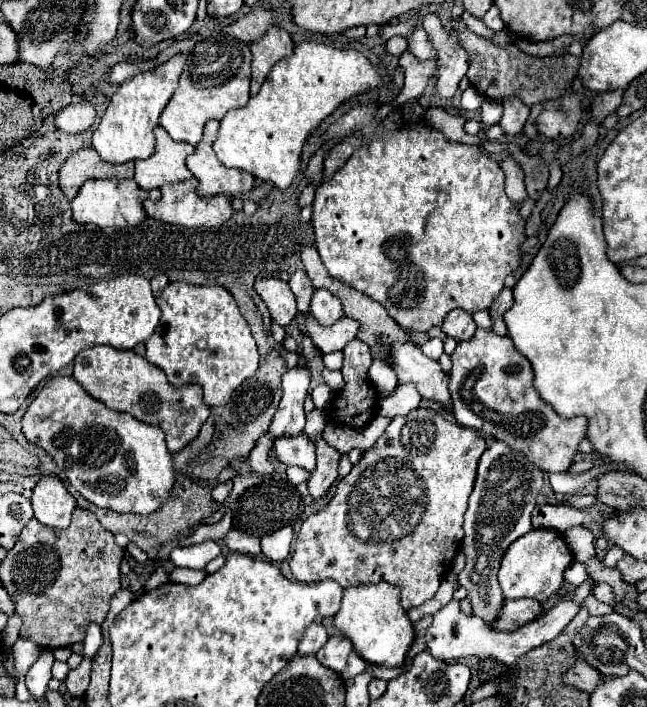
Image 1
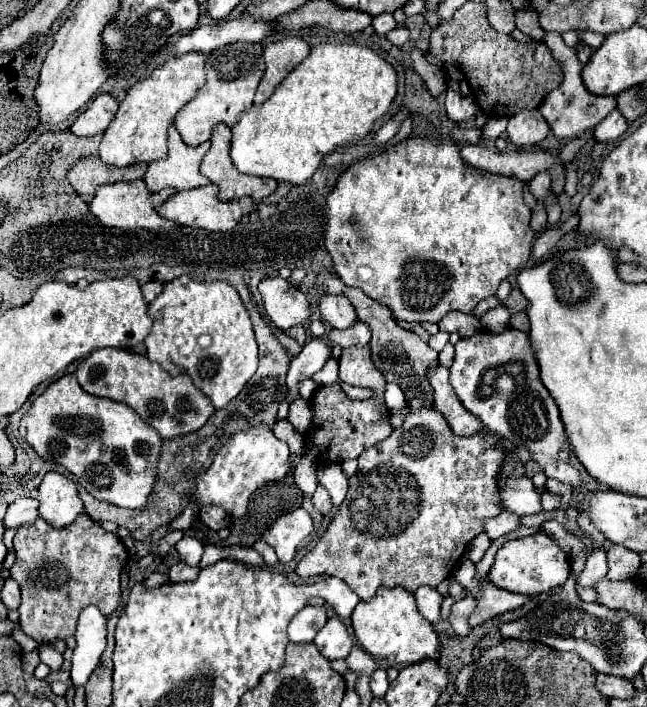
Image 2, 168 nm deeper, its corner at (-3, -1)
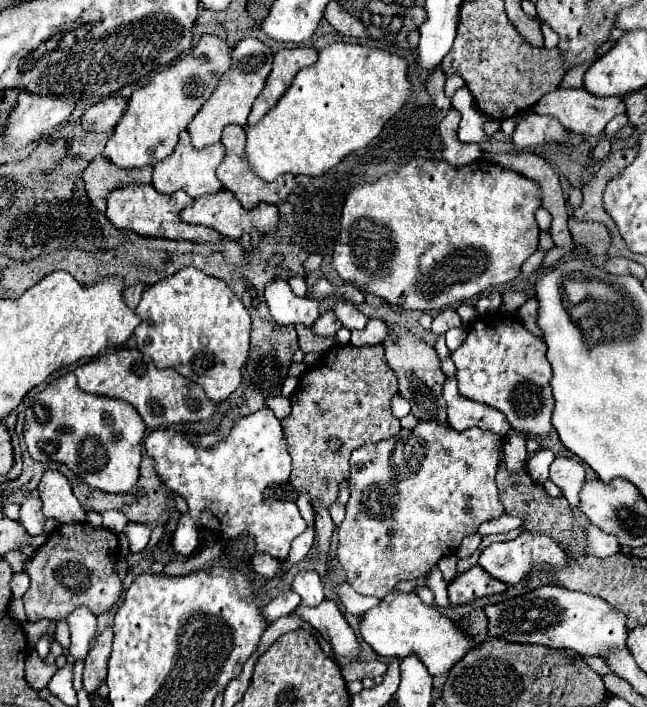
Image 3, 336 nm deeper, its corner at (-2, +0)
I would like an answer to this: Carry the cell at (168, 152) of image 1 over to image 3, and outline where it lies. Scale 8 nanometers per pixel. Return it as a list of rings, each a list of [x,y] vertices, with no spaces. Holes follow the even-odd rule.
[[[186,131],[180,133],[180,141],[170,157],[154,165],[152,185],[158,193],[174,193],[174,191],[186,191],[190,197],[202,197],[208,193],[216,193],[222,189],[222,183],[216,179],[216,167],[220,165],[220,159],[224,157],[224,145],[214,143],[204,149],[194,149],[190,143],[190,137]]]

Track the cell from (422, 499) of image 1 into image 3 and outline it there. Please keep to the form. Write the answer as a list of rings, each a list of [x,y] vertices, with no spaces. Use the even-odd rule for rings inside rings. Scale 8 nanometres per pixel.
[[[418,421],[418,425],[414,429],[402,429],[396,437],[390,439],[382,439],[378,443],[372,445],[364,445],[360,449],[356,449],[350,457],[350,501],[346,503],[346,517],[344,521],[338,525],[338,551],[336,551],[336,559],[340,563],[340,567],[344,569],[344,577],[346,581],[360,593],[360,595],[372,595],[382,599],[384,595],[392,593],[394,587],[400,581],[410,581],[410,579],[420,579],[426,577],[442,557],[454,555],[456,549],[460,547],[462,539],[476,533],[476,529],[484,523],[484,521],[492,521],[504,515],[504,505],[498,497],[496,485],[494,485],[494,475],[498,471],[498,463],[500,463],[500,455],[504,455],[504,437],[492,433],[492,431],[482,431],[482,429],[468,429],[464,433],[458,433],[456,429],[452,429],[450,425],[440,425],[438,421]]]

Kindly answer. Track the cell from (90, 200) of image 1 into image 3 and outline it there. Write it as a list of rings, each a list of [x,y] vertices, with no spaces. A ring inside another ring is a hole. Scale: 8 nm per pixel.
[[[128,185],[128,187],[120,187],[108,193],[106,197],[106,217],[110,219],[110,223],[116,229],[126,229],[126,231],[134,231],[138,235],[144,237],[162,237],[162,239],[174,239],[174,241],[218,241],[222,235],[218,235],[216,231],[204,227],[204,225],[186,225],[180,221],[178,213],[192,205],[192,197],[188,197],[188,193],[184,191],[176,191],[172,195],[160,195],[152,185]]]

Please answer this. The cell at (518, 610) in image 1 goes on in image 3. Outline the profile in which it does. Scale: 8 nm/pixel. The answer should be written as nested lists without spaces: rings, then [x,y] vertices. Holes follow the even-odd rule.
[[[474,565],[466,573],[460,573],[448,587],[448,597],[450,605],[466,605],[476,601],[478,597],[490,597],[490,595],[500,595],[508,589],[506,583],[496,581],[480,565]]]

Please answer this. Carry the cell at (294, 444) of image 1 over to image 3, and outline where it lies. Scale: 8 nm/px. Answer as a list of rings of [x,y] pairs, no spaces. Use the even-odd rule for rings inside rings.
[[[276,395],[276,397],[270,397],[270,401],[266,401],[266,405],[274,411],[274,415],[282,421],[290,415],[290,399],[282,397],[282,395]]]

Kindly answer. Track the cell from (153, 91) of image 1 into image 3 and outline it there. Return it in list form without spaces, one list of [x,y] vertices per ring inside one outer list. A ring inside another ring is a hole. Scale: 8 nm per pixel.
[[[202,35],[194,49],[184,51],[182,57],[160,67],[146,85],[132,93],[126,113],[106,143],[104,157],[124,169],[164,161],[174,151],[180,131],[188,127],[200,105],[210,97],[220,75],[228,71],[230,65],[230,47],[216,35]]]

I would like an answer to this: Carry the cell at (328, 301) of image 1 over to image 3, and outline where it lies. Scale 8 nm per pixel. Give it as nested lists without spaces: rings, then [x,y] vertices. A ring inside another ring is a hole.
[[[338,301],[336,305],[334,305],[334,315],[336,315],[336,319],[342,323],[342,327],[346,327],[346,329],[364,329],[366,327],[366,323],[368,323],[368,317],[362,313],[362,311],[358,311],[352,303],[348,303],[348,301]]]

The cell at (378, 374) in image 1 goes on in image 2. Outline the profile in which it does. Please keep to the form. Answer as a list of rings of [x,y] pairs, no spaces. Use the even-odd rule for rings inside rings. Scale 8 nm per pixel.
[[[389,382],[387,390],[385,390],[385,406],[391,414],[401,414],[405,410],[405,396],[403,396],[401,388],[393,382]]]

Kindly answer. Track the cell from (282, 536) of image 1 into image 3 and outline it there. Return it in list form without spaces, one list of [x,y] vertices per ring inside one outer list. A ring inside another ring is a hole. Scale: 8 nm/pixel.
[[[268,407],[242,417],[230,435],[212,449],[194,447],[186,437],[170,429],[150,431],[144,439],[144,447],[154,459],[156,471],[166,487],[188,501],[190,513],[180,517],[171,541],[176,553],[188,557],[198,549],[198,525],[208,527],[217,537],[228,539],[250,533],[254,535],[256,551],[270,555],[288,555],[290,543],[306,531],[306,521],[294,501],[266,499],[264,495],[268,487],[286,483],[290,477],[290,455],[286,451],[282,425]]]

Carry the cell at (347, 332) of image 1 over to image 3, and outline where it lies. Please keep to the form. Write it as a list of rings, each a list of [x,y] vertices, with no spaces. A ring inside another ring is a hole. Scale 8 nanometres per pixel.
[[[370,319],[366,329],[362,331],[352,331],[350,343],[354,347],[364,347],[364,345],[376,345],[382,343],[388,337],[388,327],[382,319]]]

